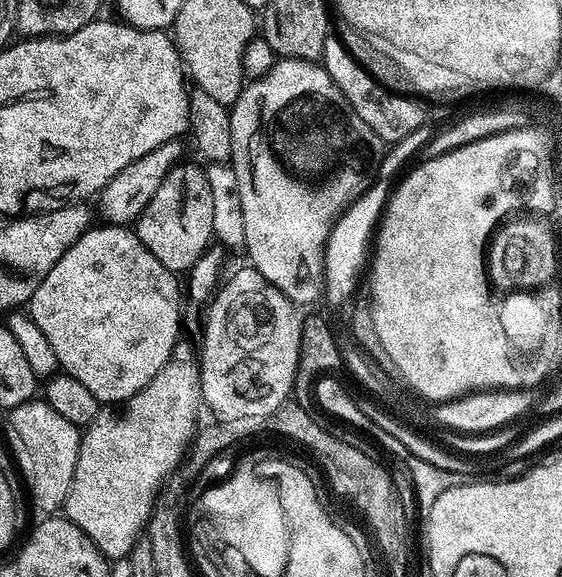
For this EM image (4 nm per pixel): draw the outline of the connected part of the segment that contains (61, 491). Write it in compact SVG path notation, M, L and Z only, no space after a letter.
M42 398L27 400L11 409L8 416L7 447L15 467L20 467L20 476L28 487L28 496L40 514L56 514L70 494L70 482L74 482L74 466L78 466L81 429L66 422L62 414L54 411Z

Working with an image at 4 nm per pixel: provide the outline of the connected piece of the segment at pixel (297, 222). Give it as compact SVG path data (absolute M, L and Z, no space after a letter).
M277 59L266 75L245 83L240 90L240 97L230 105L230 134L232 135L232 159L230 167L237 175L238 193L241 194L242 215L245 223L246 255L248 254L251 267L262 274L262 278L269 280L286 298L290 298L297 306L312 304L319 298L324 289L324 248L337 220L374 182L373 173L379 169L380 161L386 153L386 145L358 114L346 102L346 98L334 86L330 74L324 69L323 63L314 60Z

